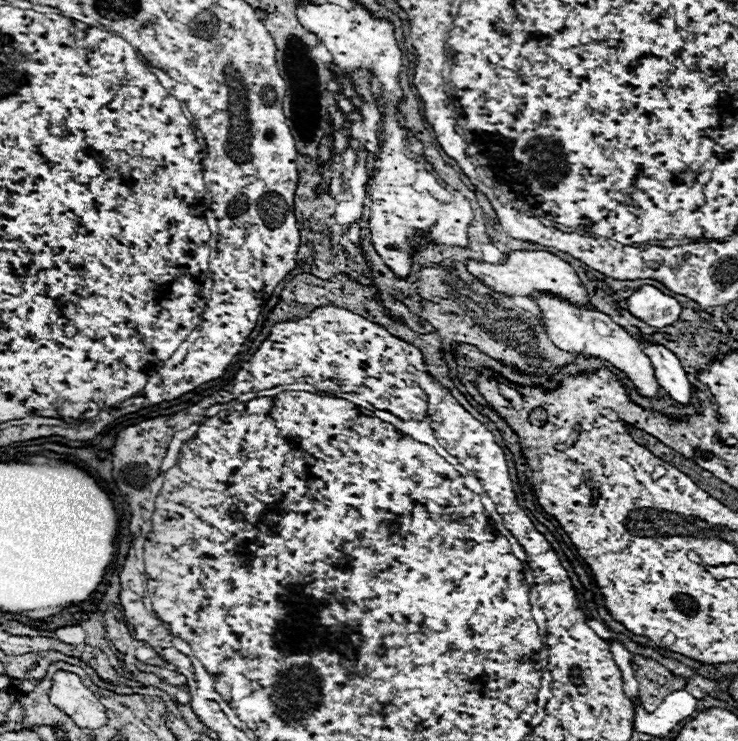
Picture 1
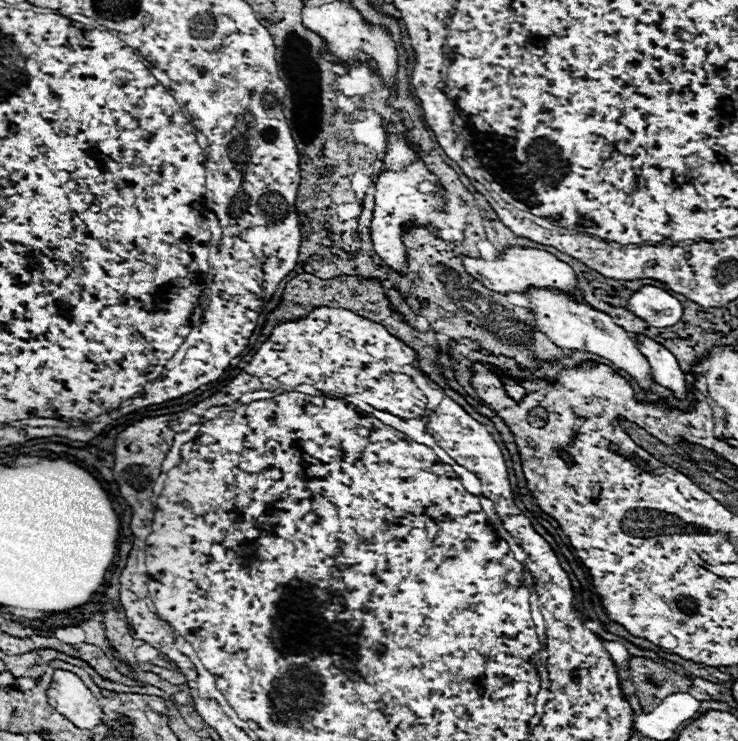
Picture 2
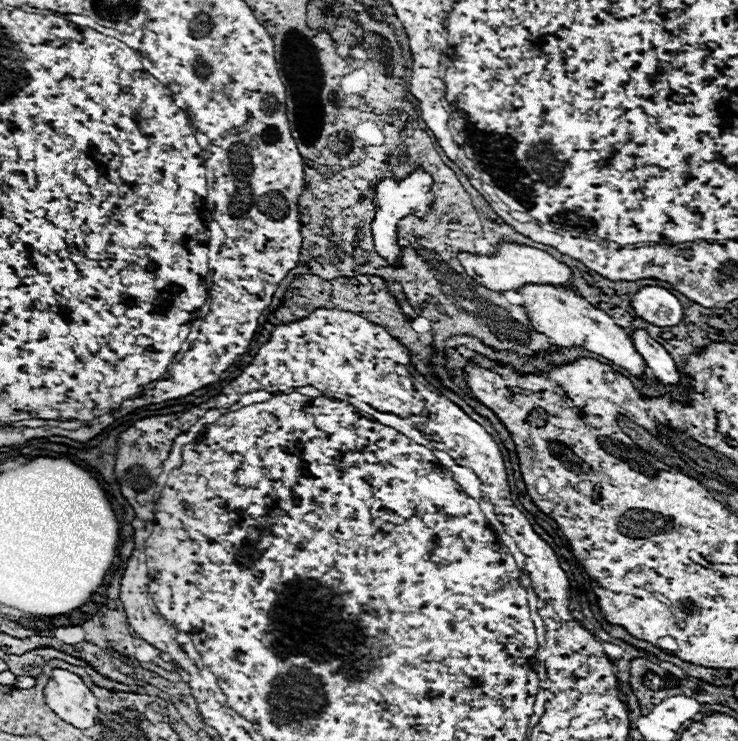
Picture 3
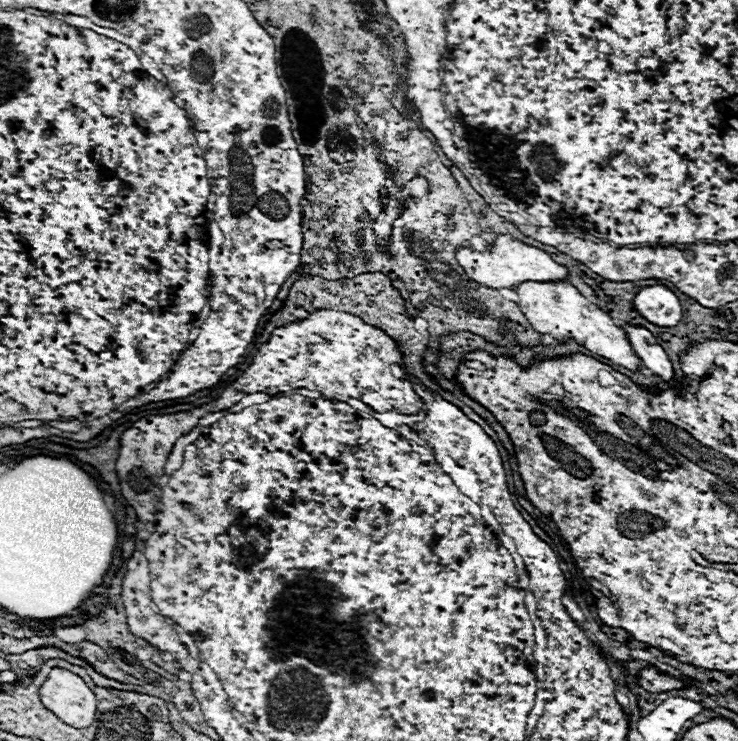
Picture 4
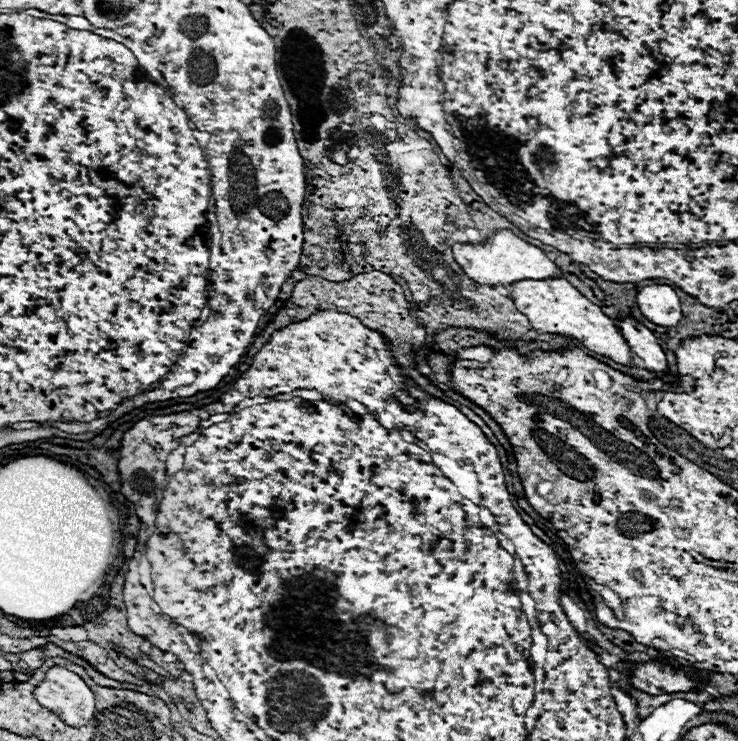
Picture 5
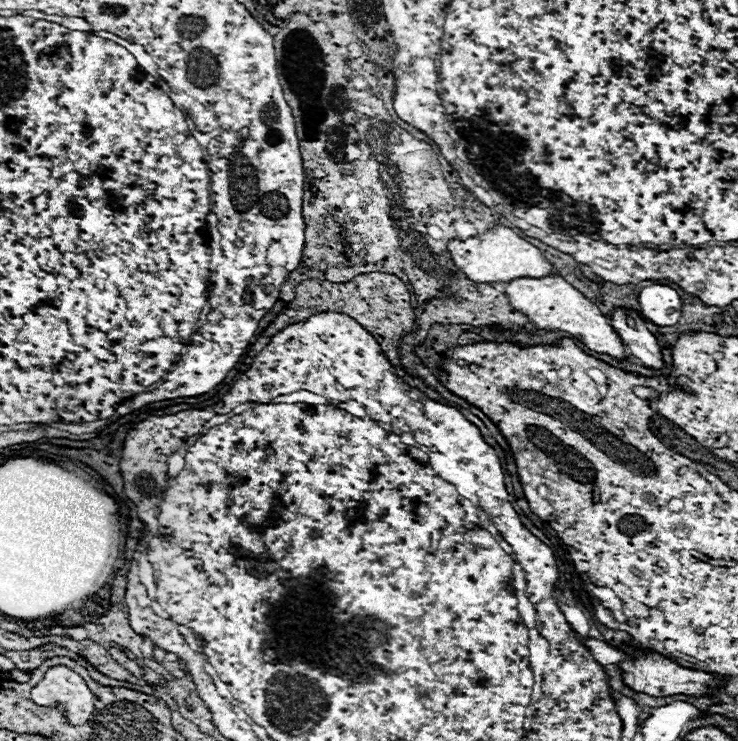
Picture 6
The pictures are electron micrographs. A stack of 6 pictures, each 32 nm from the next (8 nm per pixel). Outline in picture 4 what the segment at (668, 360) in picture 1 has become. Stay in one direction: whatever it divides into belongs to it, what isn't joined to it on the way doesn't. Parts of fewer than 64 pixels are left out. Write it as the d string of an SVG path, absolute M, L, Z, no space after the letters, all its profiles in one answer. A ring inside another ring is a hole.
M626 324L624 332L626 332L626 338L628 338L632 350L642 358L644 368L652 370L656 376L662 376L662 380L666 380L666 382L674 378L672 362L668 360L668 354L664 352L664 348L650 334L650 330L646 330L644 326Z

